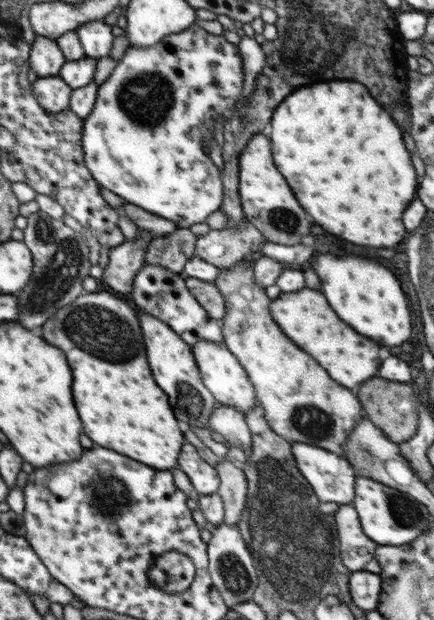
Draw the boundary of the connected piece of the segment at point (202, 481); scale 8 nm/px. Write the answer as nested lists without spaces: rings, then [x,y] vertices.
[[[194,445],[183,446],[178,467],[187,474],[199,495],[211,495],[218,492],[220,476],[216,468],[203,459]]]

